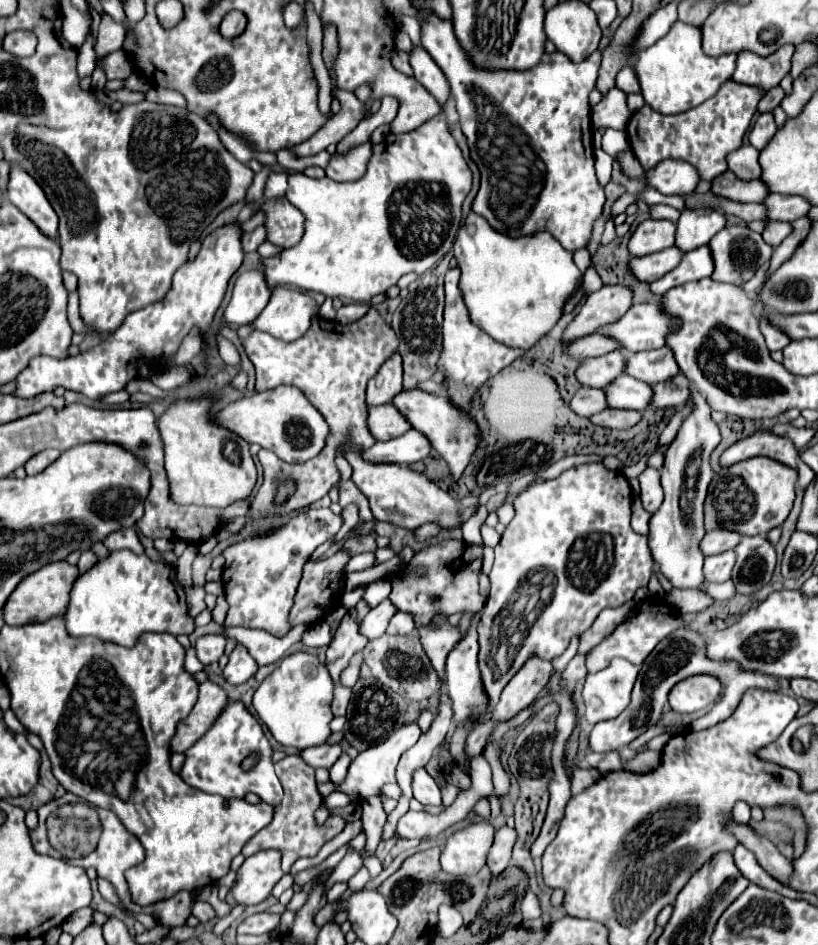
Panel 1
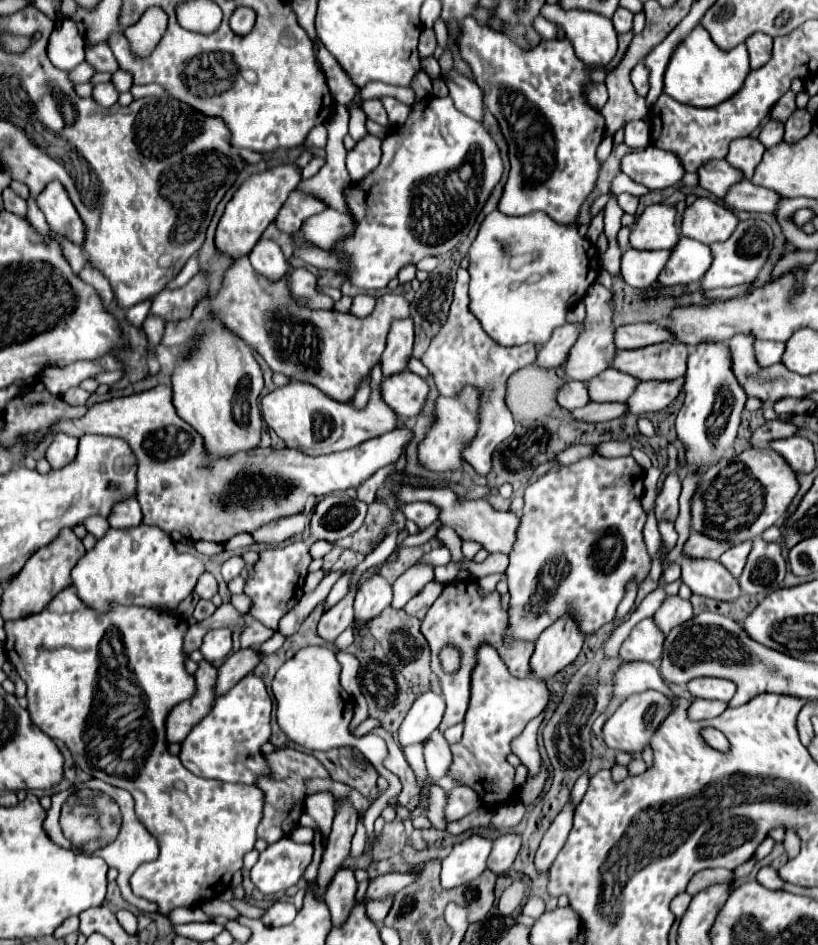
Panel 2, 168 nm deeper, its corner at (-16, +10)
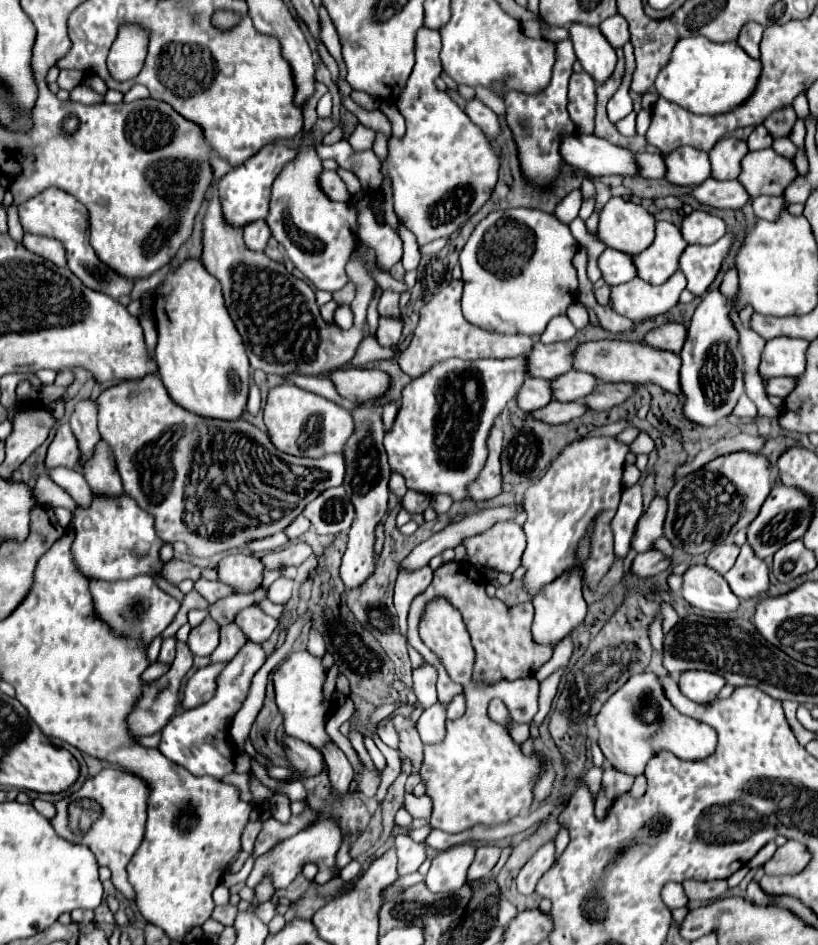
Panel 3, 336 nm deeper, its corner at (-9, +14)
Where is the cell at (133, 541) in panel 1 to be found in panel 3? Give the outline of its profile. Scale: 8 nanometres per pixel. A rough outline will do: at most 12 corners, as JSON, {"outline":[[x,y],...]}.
{"outline":[[103,440],[81,470],[93,492],[123,494],[113,452]]}

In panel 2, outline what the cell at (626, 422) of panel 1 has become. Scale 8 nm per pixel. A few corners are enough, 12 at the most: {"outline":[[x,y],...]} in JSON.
{"outline":[[592,402],[572,410],[584,422],[610,422],[628,412],[624,404]]}

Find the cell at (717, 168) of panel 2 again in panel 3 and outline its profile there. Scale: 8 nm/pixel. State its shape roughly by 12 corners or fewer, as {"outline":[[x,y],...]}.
{"outline":[[695,148],[665,156],[665,178],[697,186],[711,176],[709,156]]}

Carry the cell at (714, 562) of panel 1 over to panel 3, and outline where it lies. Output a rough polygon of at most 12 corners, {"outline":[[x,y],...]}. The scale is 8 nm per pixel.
{"outline":[[717,544],[705,564],[725,574],[739,554],[735,544]]}

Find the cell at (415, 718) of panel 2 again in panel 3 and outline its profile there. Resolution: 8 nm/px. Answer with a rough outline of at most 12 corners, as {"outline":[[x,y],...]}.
{"outline":[[413,668],[413,690],[421,708],[437,702],[437,670]]}

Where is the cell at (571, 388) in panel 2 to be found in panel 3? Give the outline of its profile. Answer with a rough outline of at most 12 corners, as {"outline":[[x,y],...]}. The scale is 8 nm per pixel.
{"outline":[[529,378],[517,390],[523,412],[543,408],[551,400],[549,382]]}

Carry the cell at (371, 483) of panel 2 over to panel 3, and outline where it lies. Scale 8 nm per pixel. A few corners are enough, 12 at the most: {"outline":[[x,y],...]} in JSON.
{"outline":[[525,356],[445,360],[385,434],[407,488],[469,498]]}

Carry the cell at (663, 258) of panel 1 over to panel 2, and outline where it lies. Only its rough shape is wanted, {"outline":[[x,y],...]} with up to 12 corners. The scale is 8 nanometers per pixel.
{"outline":[[668,250],[622,254],[622,276],[634,288],[652,286]]}

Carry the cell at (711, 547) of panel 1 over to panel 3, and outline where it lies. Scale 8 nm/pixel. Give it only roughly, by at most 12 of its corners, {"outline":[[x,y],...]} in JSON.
{"outline":[[659,550],[637,554],[631,574],[655,576],[671,564]]}

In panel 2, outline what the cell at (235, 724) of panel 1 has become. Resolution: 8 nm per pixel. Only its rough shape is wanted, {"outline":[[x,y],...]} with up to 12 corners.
{"outline":[[248,674],[182,742],[200,778],[256,784],[272,700]]}

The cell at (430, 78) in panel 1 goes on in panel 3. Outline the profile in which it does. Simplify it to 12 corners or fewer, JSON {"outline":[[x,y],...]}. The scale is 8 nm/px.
{"outline":[[477,98],[467,102],[465,114],[487,138],[501,134],[499,118]]}

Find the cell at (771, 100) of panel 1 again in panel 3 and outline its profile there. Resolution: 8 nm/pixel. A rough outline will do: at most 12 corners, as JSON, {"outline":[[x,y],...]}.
{"outline":[[783,108],[765,120],[773,138],[791,134],[795,110]]}

